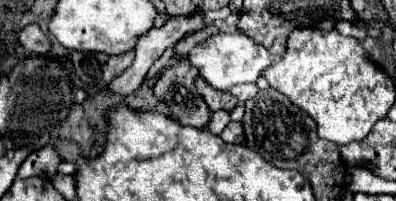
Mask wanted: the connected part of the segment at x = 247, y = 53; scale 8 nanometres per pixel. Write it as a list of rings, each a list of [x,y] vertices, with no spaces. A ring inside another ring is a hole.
[[[217,33],[203,43],[197,43],[189,51],[189,61],[195,65],[201,73],[201,77],[219,91],[229,91],[235,85],[243,83],[255,83],[263,69],[271,65],[271,55],[263,45],[257,45],[253,39],[249,39],[243,33]]]

